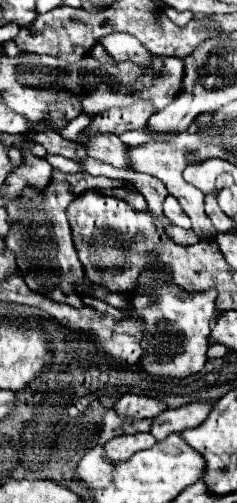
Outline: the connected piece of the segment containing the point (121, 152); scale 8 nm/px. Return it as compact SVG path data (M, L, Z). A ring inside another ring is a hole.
M80 131L76 137L76 143L84 145L88 149L88 155L102 161L110 163L118 169L128 167L128 147L112 133L86 133Z

